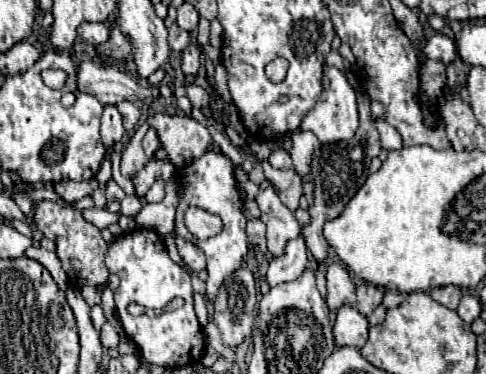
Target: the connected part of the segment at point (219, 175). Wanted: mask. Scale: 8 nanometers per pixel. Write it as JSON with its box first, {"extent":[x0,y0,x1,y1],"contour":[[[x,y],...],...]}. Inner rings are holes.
{"extent":[175,143,247,299],"contour":[[[211,143],[211,149],[207,149],[207,153],[203,153],[195,161],[183,165],[177,171],[175,179],[183,187],[183,195],[181,195],[181,201],[177,205],[177,215],[175,215],[175,227],[177,227],[177,233],[185,241],[195,243],[205,253],[205,257],[207,257],[207,271],[209,271],[209,279],[205,281],[207,283],[207,295],[211,299],[215,299],[217,289],[223,283],[223,279],[227,275],[231,275],[235,269],[239,269],[243,265],[245,255],[247,255],[247,235],[245,235],[247,219],[245,219],[245,213],[243,213],[241,191],[237,189],[237,181],[233,177],[233,163],[219,149],[217,143]],[[189,205],[195,205],[195,207],[201,207],[201,209],[205,209],[209,213],[219,215],[223,219],[223,223],[225,223],[223,231],[219,235],[215,235],[215,237],[209,237],[207,241],[199,241],[195,235],[191,235],[189,229],[185,227],[185,223],[183,223],[183,213],[185,213],[185,209]]]}

